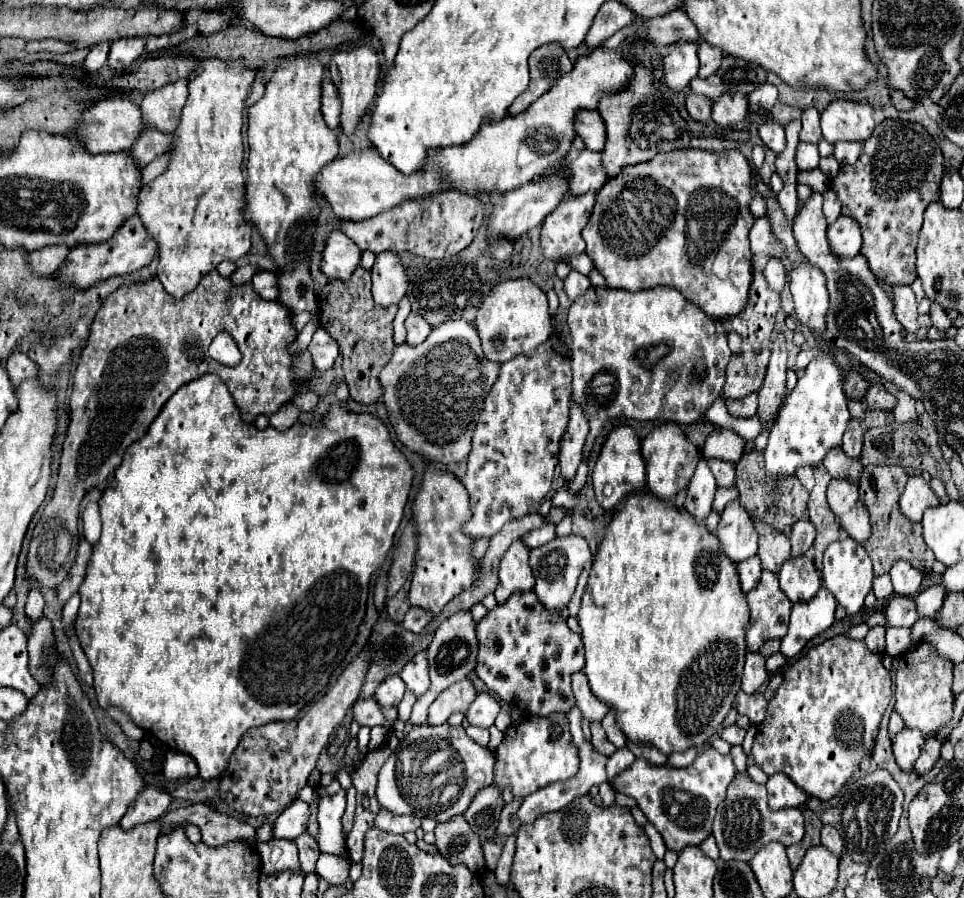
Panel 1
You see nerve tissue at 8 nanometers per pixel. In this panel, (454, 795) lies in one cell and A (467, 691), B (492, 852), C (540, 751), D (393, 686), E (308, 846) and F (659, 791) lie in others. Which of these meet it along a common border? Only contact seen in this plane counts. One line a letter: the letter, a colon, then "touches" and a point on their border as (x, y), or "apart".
A: touches (435, 724)
B: apart
C: touches (494, 766)
D: apart
E: apart
F: apart

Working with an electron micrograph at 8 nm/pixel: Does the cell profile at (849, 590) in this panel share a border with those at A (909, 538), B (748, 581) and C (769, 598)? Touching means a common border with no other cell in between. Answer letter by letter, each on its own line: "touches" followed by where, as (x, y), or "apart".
A: touches (870, 558)
B: apart
C: apart

